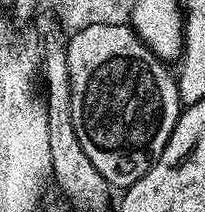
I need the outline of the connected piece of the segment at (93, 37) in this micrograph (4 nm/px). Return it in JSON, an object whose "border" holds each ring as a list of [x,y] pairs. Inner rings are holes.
{"border":[[[127,23],[89,25],[74,32],[67,40],[69,57],[69,85],[71,86],[71,113],[77,129],[77,141],[97,165],[97,173],[115,189],[126,189],[149,168],[154,166],[173,133],[181,112],[179,85],[164,60],[158,59],[139,39],[134,27]]]}

